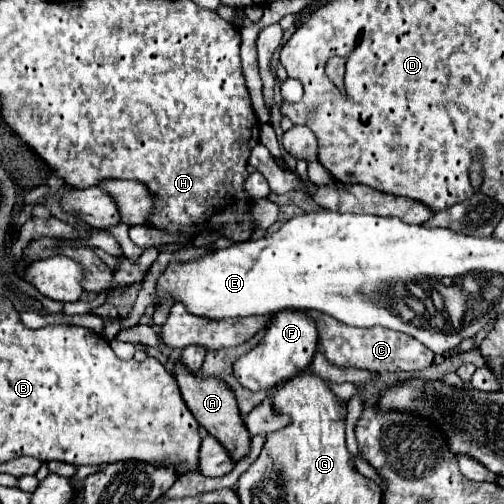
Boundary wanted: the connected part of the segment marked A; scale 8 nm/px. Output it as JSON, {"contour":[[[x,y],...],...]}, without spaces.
{"contour":[[[176,363],[176,381],[178,387],[182,391],[182,397],[188,405],[188,409],[192,411],[192,415],[196,417],[196,421],[212,435],[216,437],[222,447],[226,447],[226,451],[230,453],[232,461],[238,463],[242,457],[246,457],[250,453],[250,433],[240,417],[238,405],[236,405],[236,397],[234,393],[220,381],[220,379],[204,379],[198,375],[192,375],[182,363]]]}

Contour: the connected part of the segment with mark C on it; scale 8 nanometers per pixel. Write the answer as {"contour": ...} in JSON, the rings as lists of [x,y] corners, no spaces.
{"contour":[[[308,311],[308,315],[316,319],[320,335],[320,351],[336,367],[358,367],[368,371],[422,371],[432,365],[434,359],[432,351],[424,343],[406,333],[398,333],[386,327],[368,327],[368,329],[350,327],[318,311]]]}

